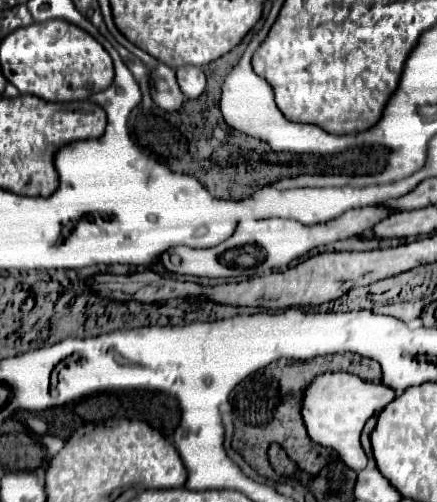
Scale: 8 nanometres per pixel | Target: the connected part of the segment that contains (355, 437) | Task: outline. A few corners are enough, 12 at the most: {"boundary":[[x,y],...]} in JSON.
{"boundary":[[321,373],[303,391],[309,437],[355,471],[361,431],[395,399],[383,383]]}

